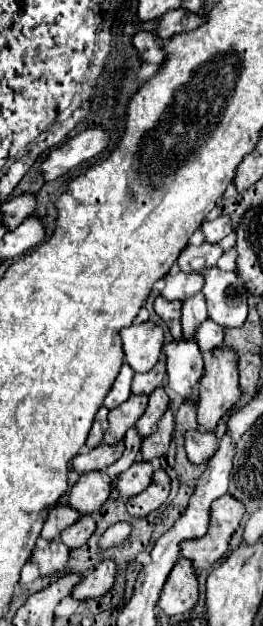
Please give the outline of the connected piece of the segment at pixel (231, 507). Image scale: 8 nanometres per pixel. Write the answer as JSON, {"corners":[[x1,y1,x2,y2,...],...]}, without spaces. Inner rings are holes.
{"corners":[[233,495,219,497,211,507,211,525,205,537,181,543,181,555,193,561,197,571,213,567,225,553,231,535,245,515,245,505]]}

